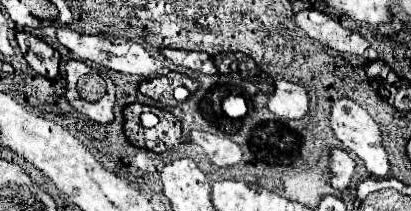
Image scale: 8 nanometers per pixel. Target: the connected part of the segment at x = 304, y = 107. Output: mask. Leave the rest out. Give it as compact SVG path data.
M276 81L274 93L268 97L268 109L284 119L300 119L308 113L308 91L290 81Z

